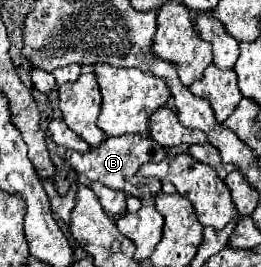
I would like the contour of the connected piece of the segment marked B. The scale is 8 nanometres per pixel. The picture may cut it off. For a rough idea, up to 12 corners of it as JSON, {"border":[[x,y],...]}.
{"border":[[144,135],[110,137],[94,151],[66,149],[86,183],[100,181],[138,199],[162,189],[136,175],[162,161],[164,149]]}

